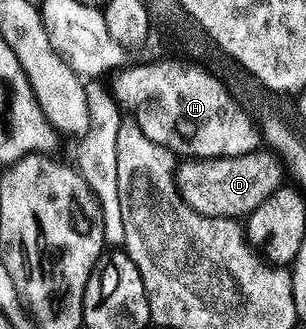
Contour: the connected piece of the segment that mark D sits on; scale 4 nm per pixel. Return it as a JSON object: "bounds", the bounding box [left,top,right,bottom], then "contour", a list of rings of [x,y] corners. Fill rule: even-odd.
{"bounds":[196,149,285,219],"contour":[[[260,149],[239,158],[208,159],[203,165],[203,175],[203,199],[196,202],[196,211],[209,217],[243,219],[251,216],[282,187],[285,170],[279,157]]]}

